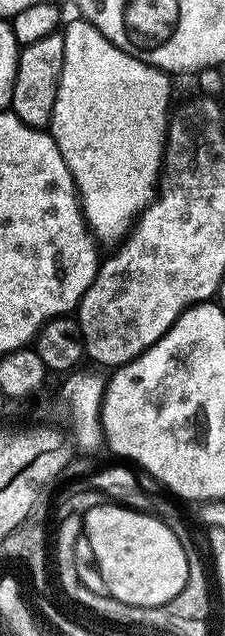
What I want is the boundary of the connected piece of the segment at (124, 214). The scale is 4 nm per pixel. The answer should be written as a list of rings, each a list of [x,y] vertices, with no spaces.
[[[77,16],[69,27],[64,27],[65,51],[63,52],[63,72],[57,89],[57,99],[53,109],[53,121],[51,133],[67,168],[73,177],[73,183],[77,186],[77,193],[81,200],[82,209],[85,212],[86,221],[89,223],[94,235],[98,239],[114,238],[120,239],[122,234],[130,227],[134,216],[148,203],[155,193],[157,179],[161,173],[161,159],[165,156],[165,132],[171,117],[171,105],[169,106],[169,81],[170,75],[158,66],[150,66],[142,58],[128,49],[115,45],[105,33],[94,26],[92,22]]]

